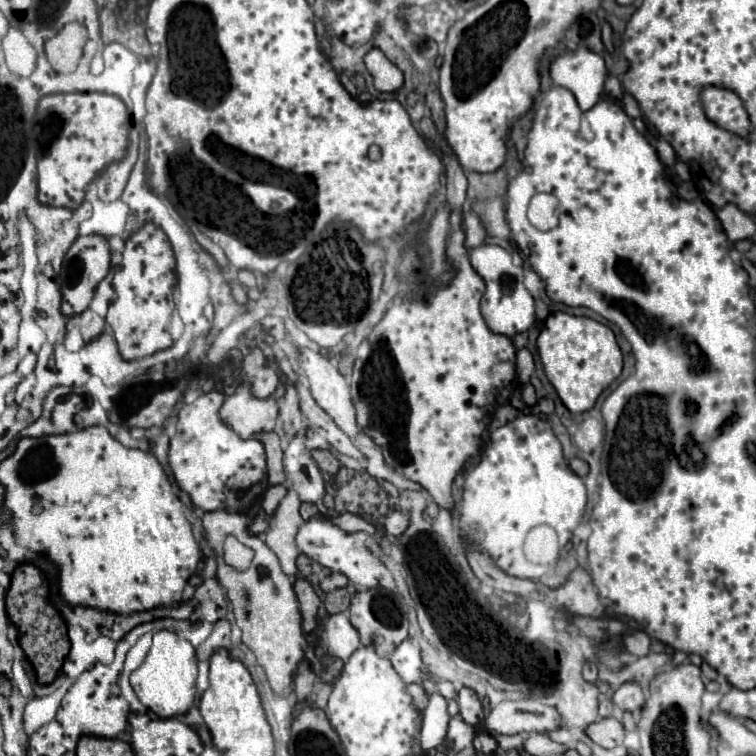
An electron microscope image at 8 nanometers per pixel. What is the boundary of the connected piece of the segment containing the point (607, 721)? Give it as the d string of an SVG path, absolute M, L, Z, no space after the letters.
M602 718L588 728L588 736L602 748L614 748L624 742L624 726L616 718Z

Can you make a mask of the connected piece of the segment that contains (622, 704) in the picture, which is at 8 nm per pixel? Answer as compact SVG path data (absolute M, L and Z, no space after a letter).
M628 682L616 690L612 702L614 702L614 706L618 706L624 712L638 712L644 706L644 696L642 696L642 690L638 684Z

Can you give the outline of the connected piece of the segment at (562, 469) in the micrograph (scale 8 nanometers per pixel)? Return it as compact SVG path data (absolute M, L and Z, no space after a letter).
M518 414L512 422L490 434L480 462L470 468L468 474L464 472L458 518L466 526L482 526L486 538L476 550L482 554L486 552L502 572L516 578L536 580L546 574L550 566L538 566L526 560L522 550L526 534L534 526L548 524L558 532L560 544L566 544L572 538L574 528L580 524L584 508L584 480L570 470L562 454L562 444L554 436L550 422L536 414Z

